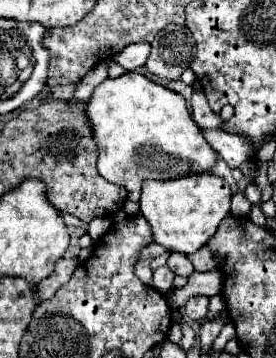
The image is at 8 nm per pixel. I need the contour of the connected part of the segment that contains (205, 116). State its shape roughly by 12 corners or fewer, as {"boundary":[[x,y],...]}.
{"boundary":[[193,93],[191,113],[203,129],[223,129],[231,105],[211,111],[205,93]]}

